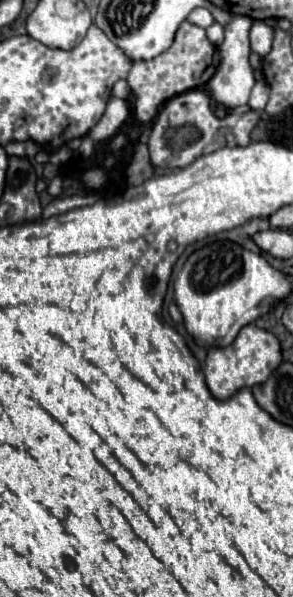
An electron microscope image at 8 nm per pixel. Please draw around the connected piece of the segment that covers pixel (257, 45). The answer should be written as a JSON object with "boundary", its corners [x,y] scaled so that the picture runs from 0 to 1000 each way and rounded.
{"boundary":[[[870,37],[857,47],[857,84],[898,97],[925,84],[925,70],[932,70],[932,47],[898,37]]]}

